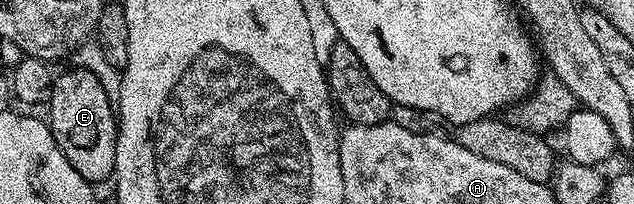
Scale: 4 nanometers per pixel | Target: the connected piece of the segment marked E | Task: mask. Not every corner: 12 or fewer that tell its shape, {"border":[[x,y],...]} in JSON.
{"border":[[94,73],[53,81],[47,124],[75,171],[110,180],[118,121]]}

